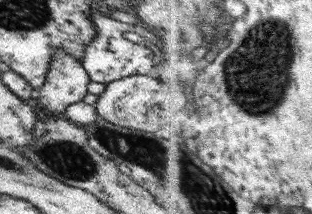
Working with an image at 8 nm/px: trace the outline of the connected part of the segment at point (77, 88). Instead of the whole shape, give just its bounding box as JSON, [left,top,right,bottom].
[37,50,88,116]

